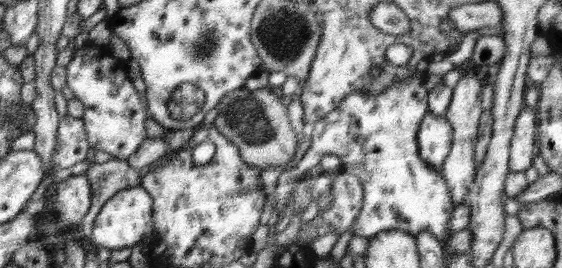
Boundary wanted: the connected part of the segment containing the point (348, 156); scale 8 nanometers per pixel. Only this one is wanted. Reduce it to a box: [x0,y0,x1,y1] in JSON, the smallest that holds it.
[273,70,455,250]

